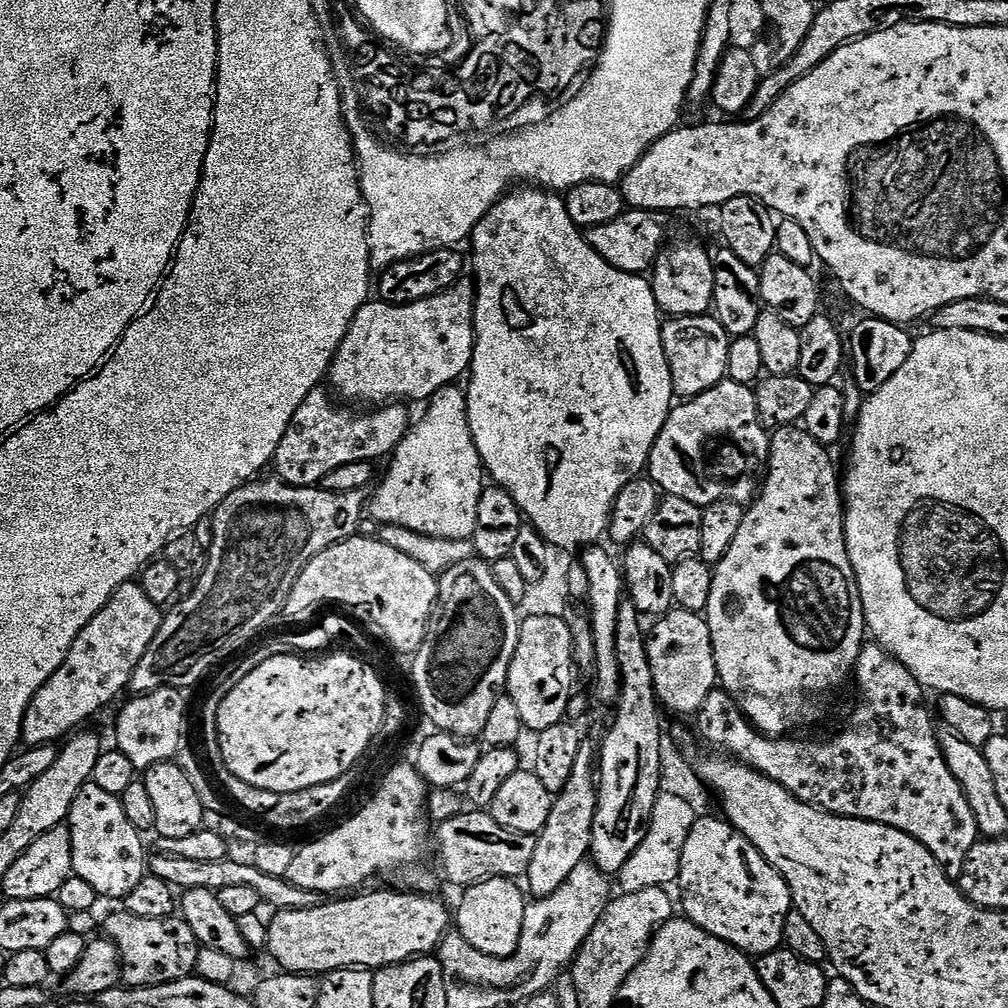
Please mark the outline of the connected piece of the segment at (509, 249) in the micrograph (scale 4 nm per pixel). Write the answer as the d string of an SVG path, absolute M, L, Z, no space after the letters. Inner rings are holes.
M524 186L521 188L524 188L521 192L512 190L501 196L497 204L477 222L476 229L473 230L470 237L470 245L472 244L472 264L476 267L476 274L474 274L476 301L473 310L473 322L476 327L476 345L473 348L473 360L470 367L470 377L472 376L472 381L466 384L468 421L470 422L470 430L474 438L474 446L478 446L480 461L484 463L485 473L490 477L491 483L503 488L504 491L511 496L513 502L520 508L523 519L527 521L531 527L535 528L537 532L539 532L541 538L547 541L553 549L565 548L566 551L572 552L575 548L577 548L577 550L583 550L589 546L599 545L601 541L605 539L608 531L608 521L612 516L612 510L616 505L619 492L623 490L623 487L626 486L627 483L637 479L648 467L648 459L652 453L654 442L660 436L662 426L666 422L669 412L671 412L674 407L674 393L672 390L672 379L670 378L670 366L666 362L666 354L662 346L662 334L660 333L662 327L662 313L652 293L651 283L649 283L643 275L618 270L610 262L606 262L606 258L602 258L597 254L588 244L585 233L577 228L574 222L570 222L570 214L566 210L564 200L561 199L559 195L553 194L540 186Z

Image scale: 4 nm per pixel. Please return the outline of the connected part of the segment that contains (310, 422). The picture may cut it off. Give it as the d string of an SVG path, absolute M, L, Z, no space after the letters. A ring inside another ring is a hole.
M317 390L308 395L306 402L298 406L298 414L294 414L282 442L278 442L275 475L295 488L317 487L330 470L350 466L350 462L377 462L391 457L410 427L408 412L404 409L407 407L384 406L372 410L369 416L351 416L348 412L339 412L332 405L333 397L325 392Z

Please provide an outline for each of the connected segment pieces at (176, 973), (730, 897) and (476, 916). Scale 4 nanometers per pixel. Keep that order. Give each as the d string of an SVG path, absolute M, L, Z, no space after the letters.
M117 910L113 916L108 916L102 920L102 932L118 950L122 980L127 987L146 988L149 984L165 984L171 980L181 980L195 973L198 954L202 945L194 938L194 930L190 930L190 926L183 918L150 920L138 918L123 910Z
M700 818L693 824L686 844L682 846L679 888L680 896L684 899L683 915L737 952L759 958L777 951L783 945L786 918L794 911L788 883L777 868L768 865L766 858L743 834L723 819Z
M494 878L463 889L461 896L464 897L461 898L460 905L454 908L454 928L483 956L491 956L492 959L503 962L518 950L526 907L525 893L522 888L520 893L518 885L516 880Z

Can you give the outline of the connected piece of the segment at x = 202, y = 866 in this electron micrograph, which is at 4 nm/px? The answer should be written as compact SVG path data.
M156 856L153 860L151 857L147 861L146 868L151 875L162 878L166 883L172 885L173 889L208 890L218 893L226 887L244 886L256 891L265 905L273 904L273 909L285 910L301 907L302 893L299 888L295 888L294 885L288 883L287 879L268 877L266 874L260 873L251 863L239 864L238 861L232 860L233 858L215 860L215 862L194 862L193 860L164 856Z

